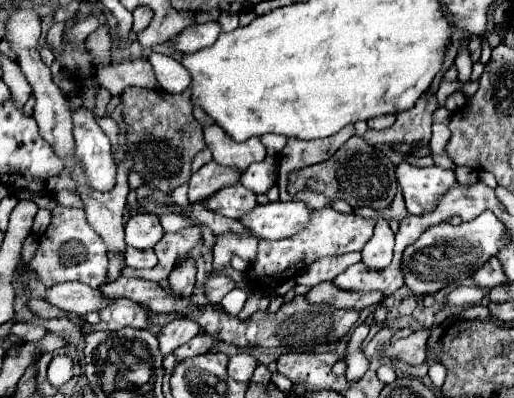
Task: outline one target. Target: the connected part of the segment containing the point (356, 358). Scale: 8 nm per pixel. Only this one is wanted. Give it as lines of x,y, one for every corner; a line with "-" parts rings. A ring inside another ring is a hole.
359,325
351,339
347,341
347,351
345,351
345,361
347,361
347,371
345,371
345,377
349,381
357,381
365,375
365,371
369,369
369,359
363,355
363,349
361,349
361,343
363,339
367,337
369,333
369,327
365,325

